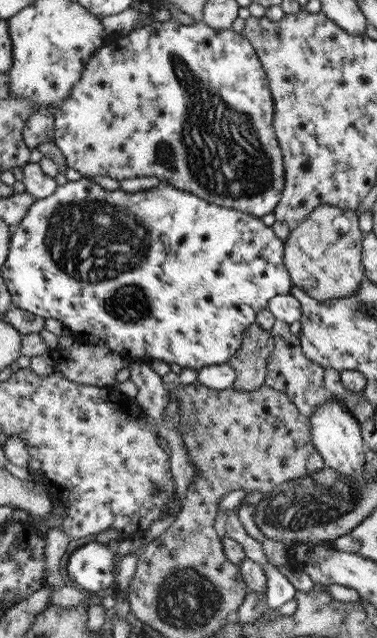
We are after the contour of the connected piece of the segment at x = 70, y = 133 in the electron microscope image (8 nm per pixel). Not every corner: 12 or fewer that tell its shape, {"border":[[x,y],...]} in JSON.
{"border":[[152,21],[54,112],[66,168],[262,218],[285,184],[241,32]]}

